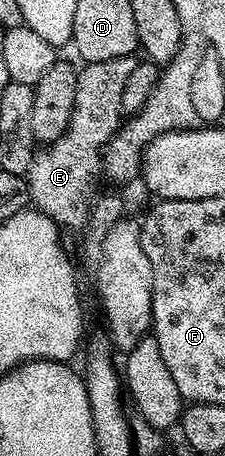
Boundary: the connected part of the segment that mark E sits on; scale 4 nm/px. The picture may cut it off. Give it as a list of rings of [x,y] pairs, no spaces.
[[[125,56],[112,58],[108,62],[86,64],[78,74],[78,105],[74,107],[68,130],[59,140],[43,147],[35,155],[28,173],[30,199],[33,207],[45,216],[52,217],[59,229],[79,228],[82,230],[86,227],[86,220],[90,217],[90,205],[94,203],[96,195],[94,187],[98,184],[98,175],[101,177],[104,172],[104,149],[110,143],[110,139],[116,135],[120,121],[123,119],[120,98],[124,94],[124,85],[127,84],[128,74],[132,74],[135,63],[134,56]]]

